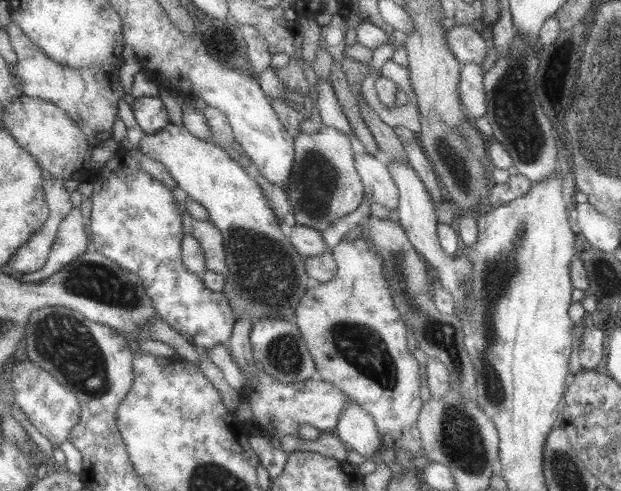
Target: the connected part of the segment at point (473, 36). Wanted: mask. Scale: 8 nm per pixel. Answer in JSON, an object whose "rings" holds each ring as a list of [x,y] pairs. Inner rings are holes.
{"rings":[[[449,25],[448,43],[460,61],[481,65],[486,52],[486,33],[469,25]]]}

